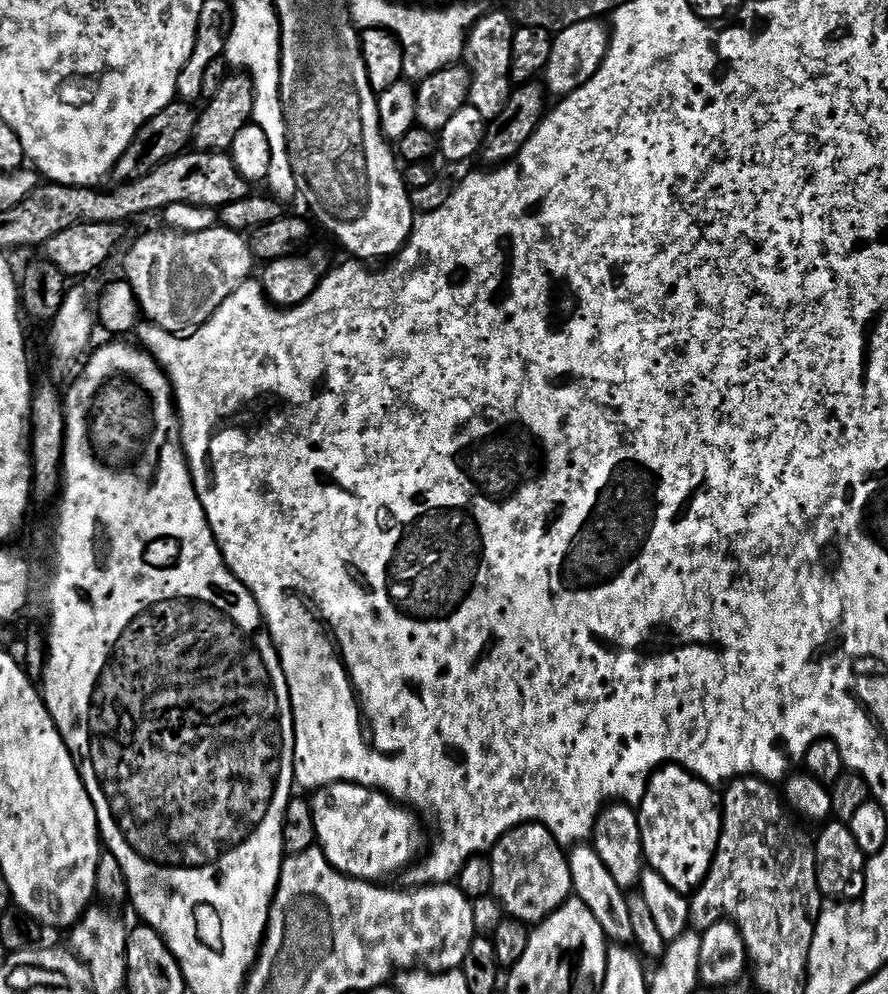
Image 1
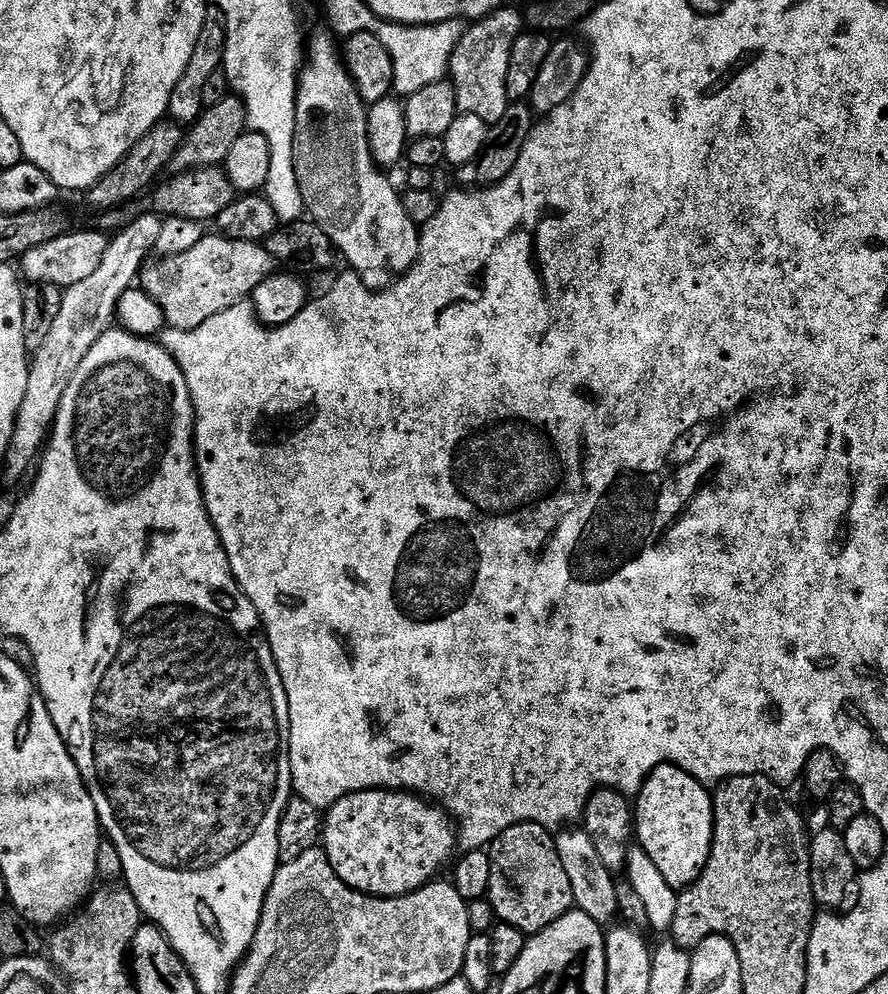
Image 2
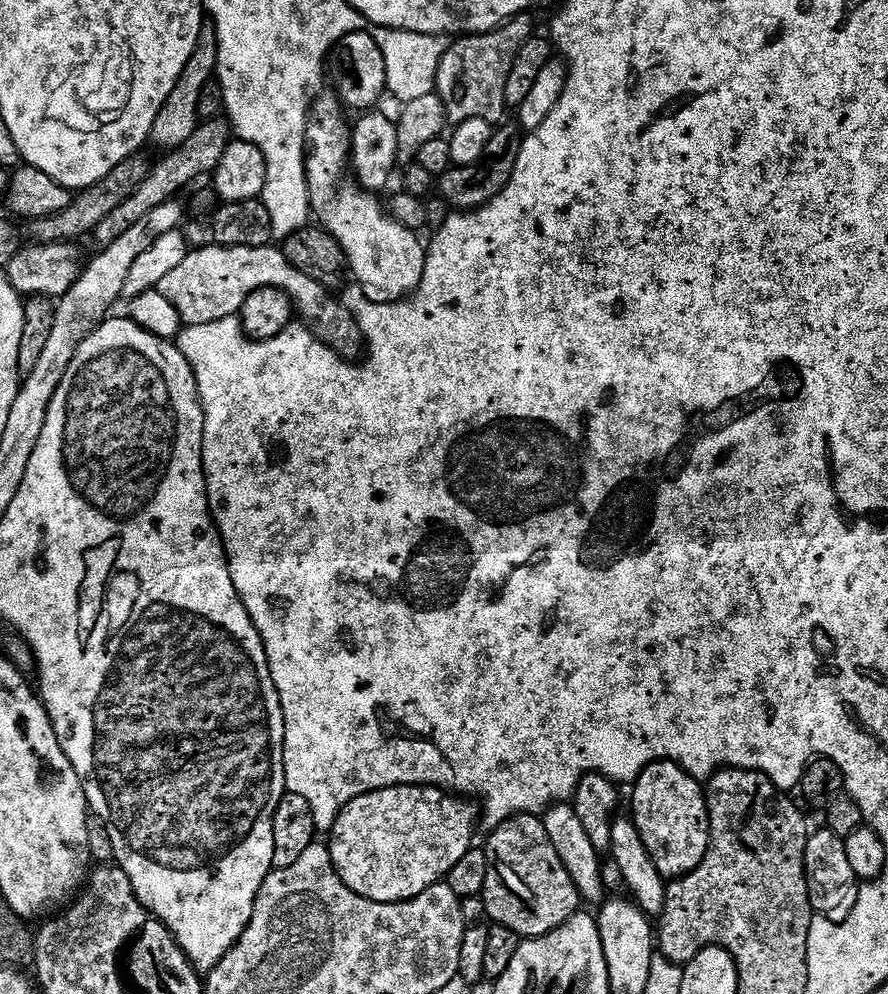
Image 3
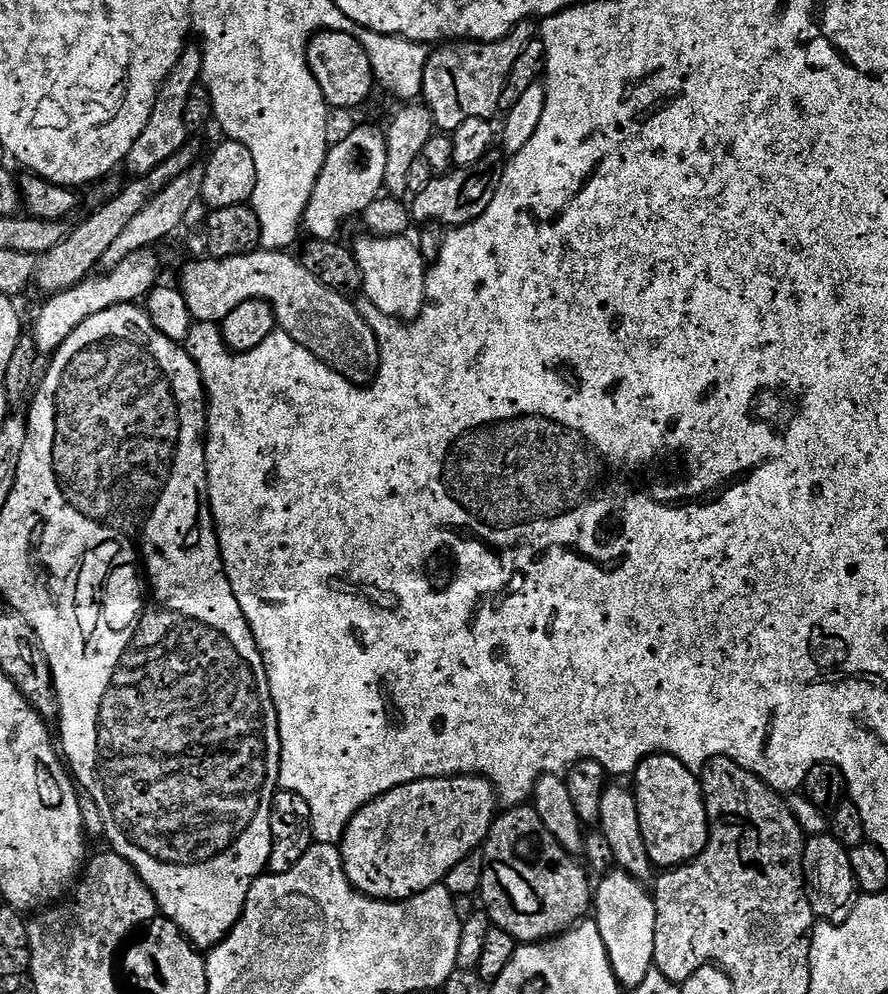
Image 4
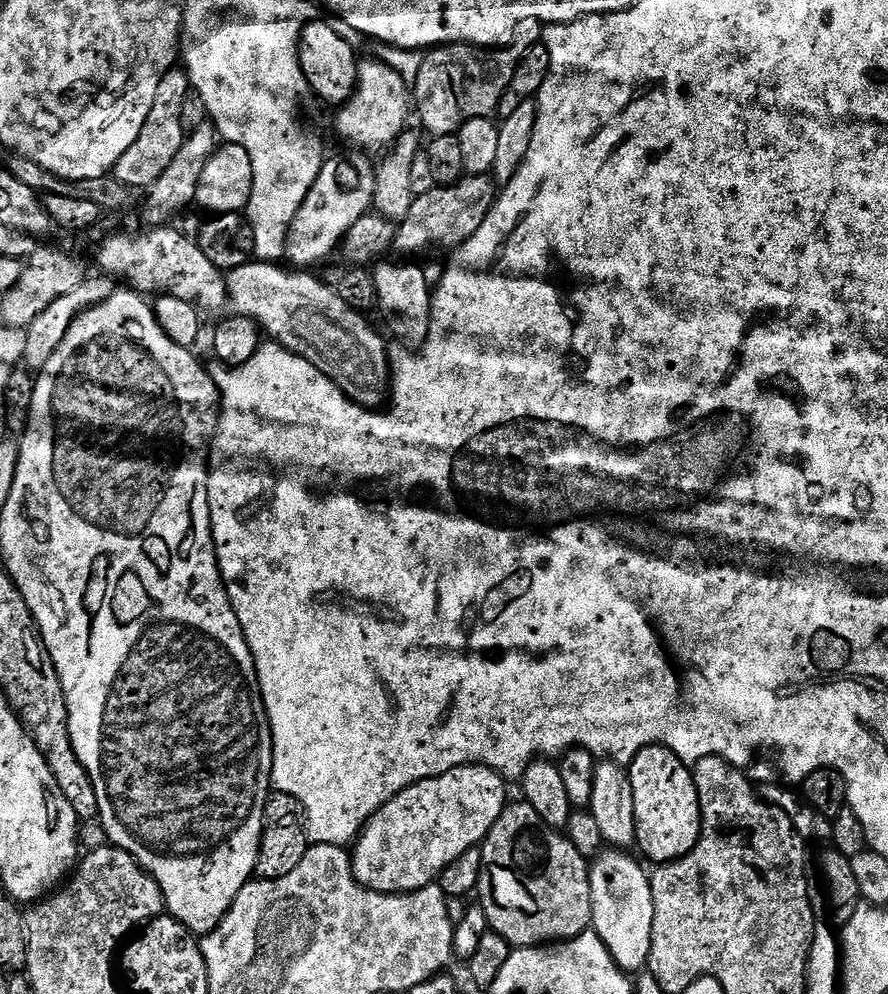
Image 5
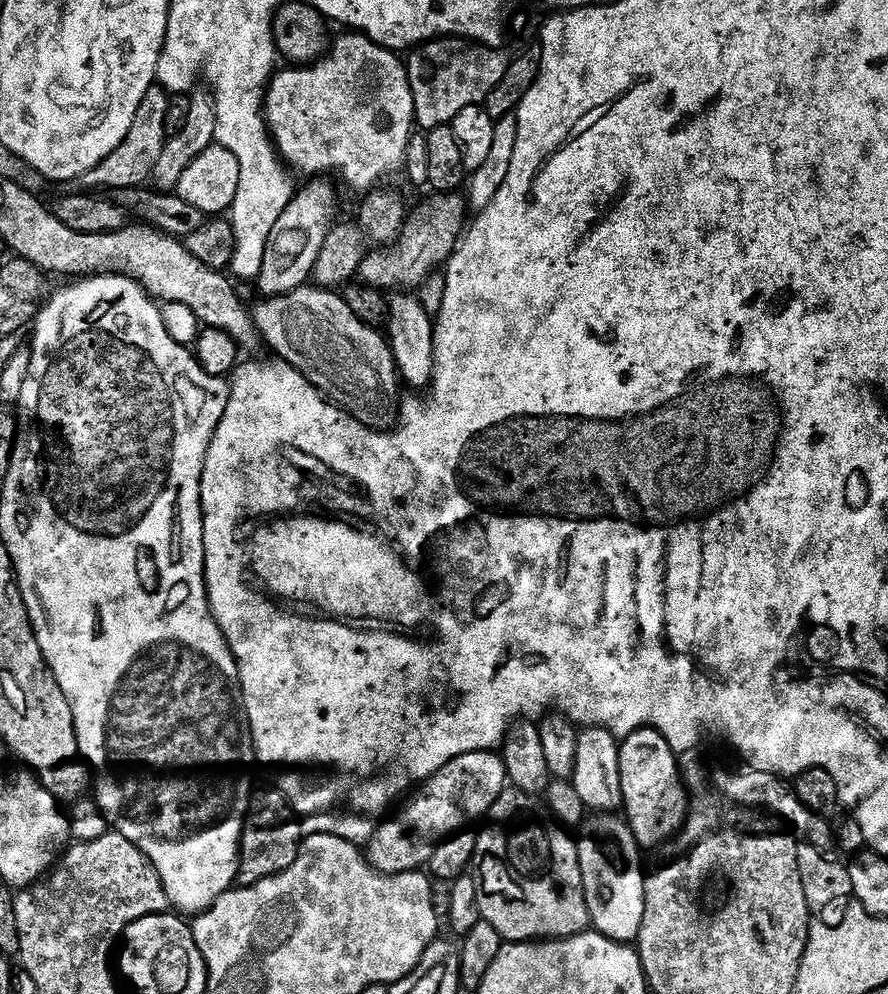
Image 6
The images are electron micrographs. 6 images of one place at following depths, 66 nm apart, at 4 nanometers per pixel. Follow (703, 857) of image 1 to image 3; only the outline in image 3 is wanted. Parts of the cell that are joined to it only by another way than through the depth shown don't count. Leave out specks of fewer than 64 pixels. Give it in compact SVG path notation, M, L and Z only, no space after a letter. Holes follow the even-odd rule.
M658 760L641 772L633 788L634 823L660 875L679 878L694 871L703 862L710 843L708 802L701 781L688 775L679 763Z

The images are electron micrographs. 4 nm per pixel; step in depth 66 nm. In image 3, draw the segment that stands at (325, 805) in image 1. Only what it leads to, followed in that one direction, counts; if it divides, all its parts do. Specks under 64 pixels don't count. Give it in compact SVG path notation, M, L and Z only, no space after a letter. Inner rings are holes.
M399 784L368 792L351 800L334 821L336 837L330 840L332 863L336 865L342 882L362 898L383 904L412 900L430 890L430 886L441 883L472 851L478 810L470 804L473 803L459 795L427 784Z

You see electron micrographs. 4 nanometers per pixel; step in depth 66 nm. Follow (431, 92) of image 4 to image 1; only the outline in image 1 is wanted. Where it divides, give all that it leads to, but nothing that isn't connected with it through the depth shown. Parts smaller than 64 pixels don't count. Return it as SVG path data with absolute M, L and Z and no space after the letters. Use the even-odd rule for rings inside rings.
M485 11L468 35L462 57L468 72L472 75L468 104L478 110L485 122L502 114L502 106L506 106L508 96L512 93L514 85L510 78L510 50L514 46L516 30L517 25L507 11Z

